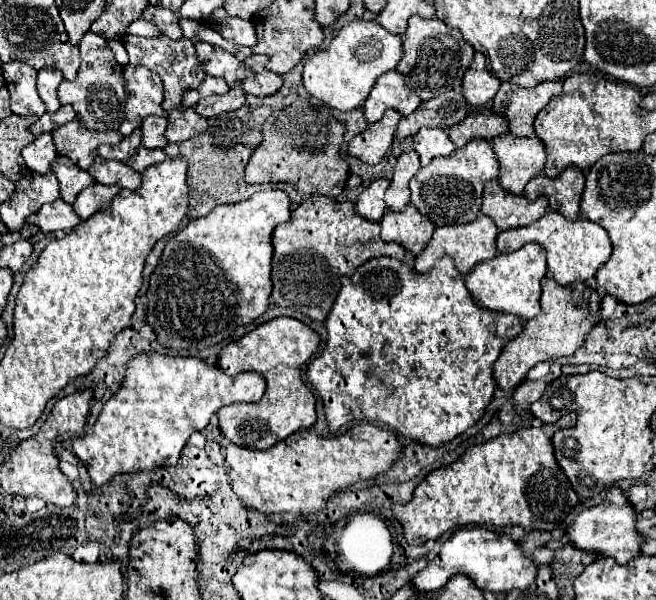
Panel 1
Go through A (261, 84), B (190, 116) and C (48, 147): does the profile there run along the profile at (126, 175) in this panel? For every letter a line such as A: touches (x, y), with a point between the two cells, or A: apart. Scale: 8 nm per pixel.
A: apart
B: apart
C: apart

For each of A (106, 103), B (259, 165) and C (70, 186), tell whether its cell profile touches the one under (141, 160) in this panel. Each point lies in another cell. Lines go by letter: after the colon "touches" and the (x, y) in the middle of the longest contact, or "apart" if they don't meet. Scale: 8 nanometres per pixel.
A: apart
B: apart
C: apart

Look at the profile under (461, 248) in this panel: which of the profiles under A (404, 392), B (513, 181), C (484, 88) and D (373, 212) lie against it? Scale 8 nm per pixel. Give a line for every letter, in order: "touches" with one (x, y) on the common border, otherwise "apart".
A: touches (434, 264)
B: apart
C: apart
D: apart

